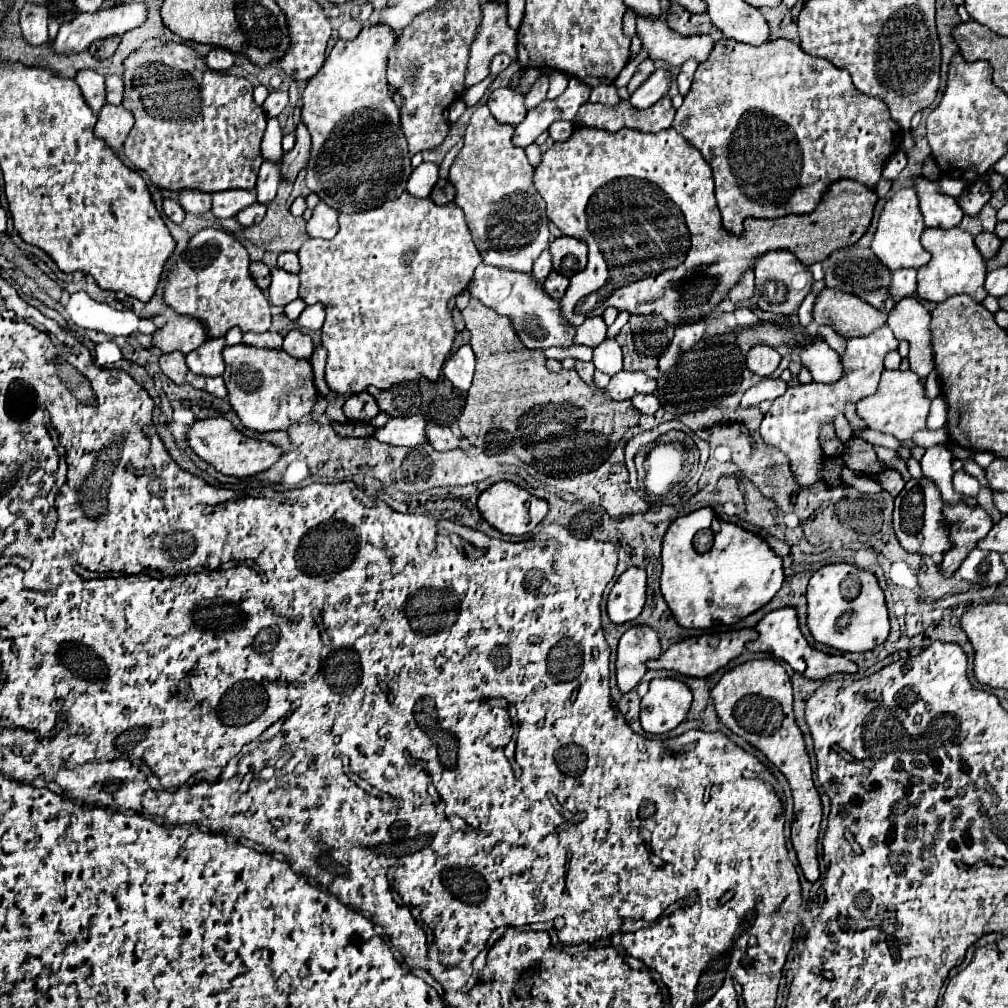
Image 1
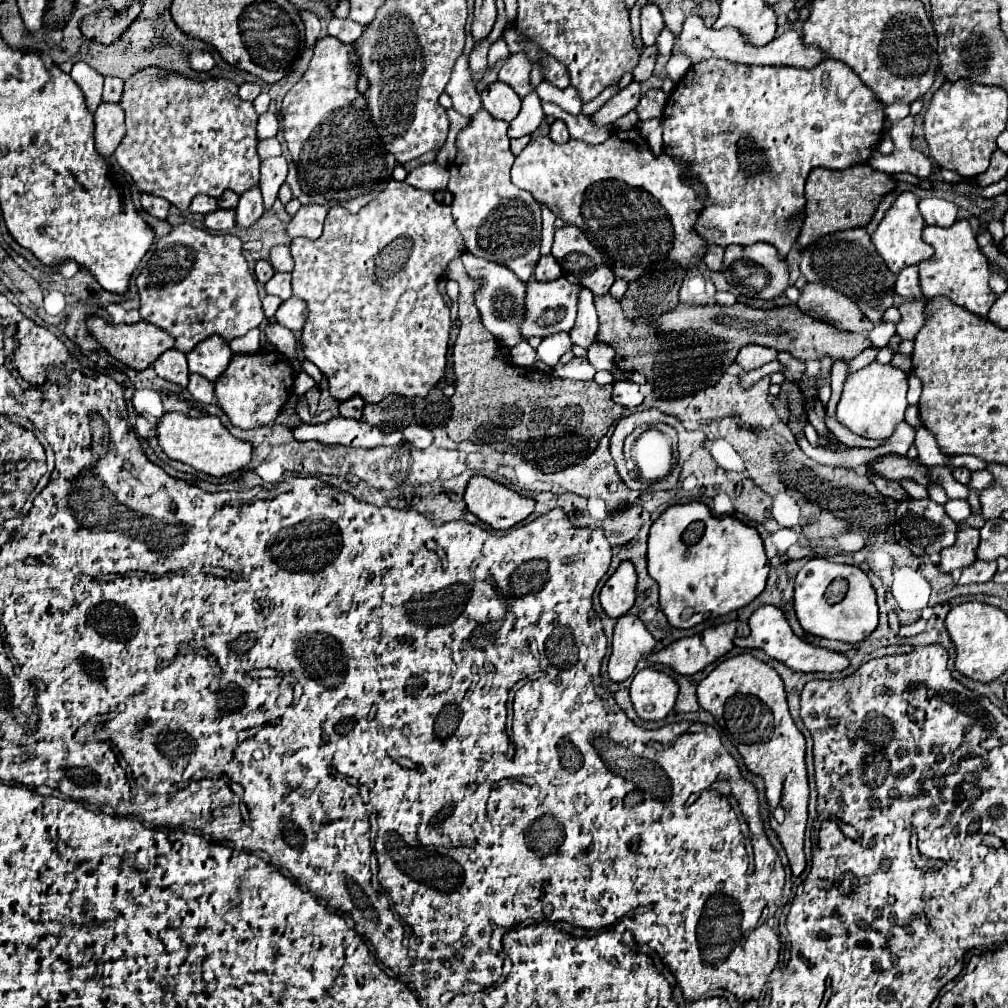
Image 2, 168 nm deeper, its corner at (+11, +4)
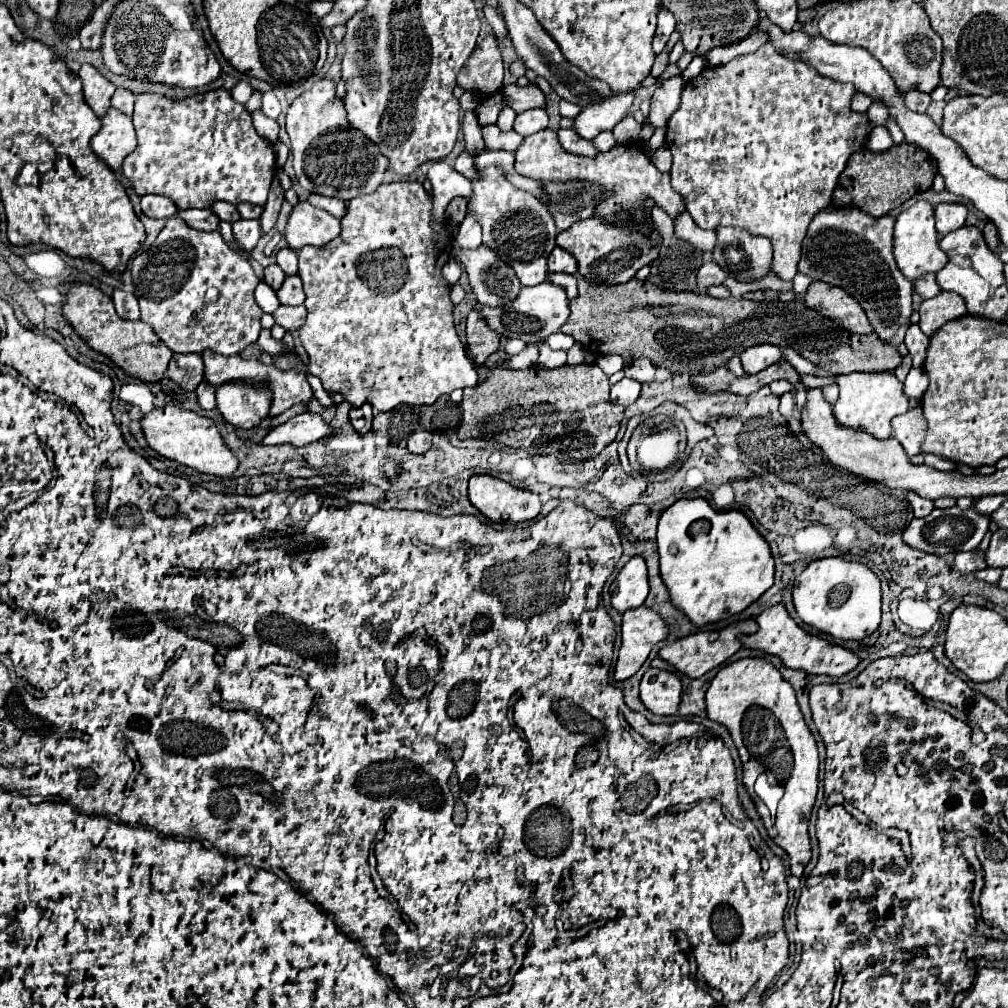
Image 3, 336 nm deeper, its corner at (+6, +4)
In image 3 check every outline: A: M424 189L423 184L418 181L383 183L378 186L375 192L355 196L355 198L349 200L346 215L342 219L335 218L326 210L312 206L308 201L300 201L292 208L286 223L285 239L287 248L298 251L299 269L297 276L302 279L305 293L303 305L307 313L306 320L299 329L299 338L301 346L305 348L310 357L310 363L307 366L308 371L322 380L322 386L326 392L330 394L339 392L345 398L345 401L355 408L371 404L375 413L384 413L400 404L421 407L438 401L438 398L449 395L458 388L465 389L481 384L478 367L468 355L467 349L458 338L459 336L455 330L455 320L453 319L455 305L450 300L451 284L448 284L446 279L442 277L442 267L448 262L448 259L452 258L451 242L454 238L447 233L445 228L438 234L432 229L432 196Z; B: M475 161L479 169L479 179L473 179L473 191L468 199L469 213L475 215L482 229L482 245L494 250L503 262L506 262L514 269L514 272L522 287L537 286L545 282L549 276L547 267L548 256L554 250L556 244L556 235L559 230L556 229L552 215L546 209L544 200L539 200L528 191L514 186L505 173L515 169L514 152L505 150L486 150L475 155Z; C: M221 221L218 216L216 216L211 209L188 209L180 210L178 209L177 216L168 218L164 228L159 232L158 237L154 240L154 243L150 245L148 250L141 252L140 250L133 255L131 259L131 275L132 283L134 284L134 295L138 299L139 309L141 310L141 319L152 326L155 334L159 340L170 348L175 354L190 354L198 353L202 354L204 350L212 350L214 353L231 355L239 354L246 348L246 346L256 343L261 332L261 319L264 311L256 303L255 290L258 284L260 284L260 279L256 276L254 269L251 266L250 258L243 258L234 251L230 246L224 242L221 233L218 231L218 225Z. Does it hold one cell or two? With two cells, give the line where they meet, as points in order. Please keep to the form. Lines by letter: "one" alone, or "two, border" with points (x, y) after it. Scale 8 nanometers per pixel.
A: two, border (341, 219), (340, 232), (327, 243), (320, 246), (304, 245), (298, 251)
B: one
C: two, border (176, 217), (179, 217), (186, 224), (196, 229), (204, 231), (215, 229), (217, 231)

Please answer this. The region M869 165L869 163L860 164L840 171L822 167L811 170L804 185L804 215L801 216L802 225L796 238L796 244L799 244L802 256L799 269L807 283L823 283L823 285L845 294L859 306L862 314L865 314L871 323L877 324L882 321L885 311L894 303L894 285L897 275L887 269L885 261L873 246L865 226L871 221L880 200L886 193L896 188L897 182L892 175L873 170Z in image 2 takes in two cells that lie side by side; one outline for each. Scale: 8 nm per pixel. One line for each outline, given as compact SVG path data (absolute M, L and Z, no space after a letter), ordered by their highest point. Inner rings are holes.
M860 164L840 171L822 167L811 170L804 185L804 215L801 216L802 225L796 238L796 244L799 244L801 250L822 236L869 224L880 200L886 193L893 191L897 183L892 175L873 170L869 165Z
M865 227L831 233L818 238L801 250L801 274L809 282L823 283L851 298L871 323L882 321L885 311L894 303L897 275L887 269Z

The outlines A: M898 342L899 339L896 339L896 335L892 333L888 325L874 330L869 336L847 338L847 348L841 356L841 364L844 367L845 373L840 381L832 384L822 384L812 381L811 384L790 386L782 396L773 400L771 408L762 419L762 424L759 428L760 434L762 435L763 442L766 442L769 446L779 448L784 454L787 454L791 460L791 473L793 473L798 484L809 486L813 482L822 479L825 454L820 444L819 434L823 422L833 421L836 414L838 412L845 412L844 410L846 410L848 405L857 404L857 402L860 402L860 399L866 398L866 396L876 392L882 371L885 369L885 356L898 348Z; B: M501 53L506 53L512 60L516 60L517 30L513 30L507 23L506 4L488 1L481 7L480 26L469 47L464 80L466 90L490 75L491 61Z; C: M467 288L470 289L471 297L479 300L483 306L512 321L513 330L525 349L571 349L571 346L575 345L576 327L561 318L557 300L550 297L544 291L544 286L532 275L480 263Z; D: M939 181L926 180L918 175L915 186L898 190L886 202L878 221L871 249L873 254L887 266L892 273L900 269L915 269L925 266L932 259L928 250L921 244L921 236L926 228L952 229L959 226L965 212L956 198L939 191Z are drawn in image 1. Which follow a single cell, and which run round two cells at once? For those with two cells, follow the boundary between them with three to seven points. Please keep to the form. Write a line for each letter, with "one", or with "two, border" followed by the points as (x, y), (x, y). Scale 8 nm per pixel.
A: one
B: one
C: one
D: two, border (912, 188), (917, 193), (918, 206), (923, 224), (926, 227)

